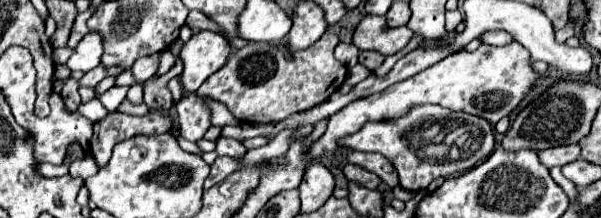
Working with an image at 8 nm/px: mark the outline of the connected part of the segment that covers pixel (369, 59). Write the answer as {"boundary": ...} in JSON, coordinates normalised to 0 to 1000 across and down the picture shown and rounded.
{"boundary":[[[601,234],[597,243],[597,289],[607,298],[611,317],[627,317],[637,289],[637,252],[631,252],[627,234]]]}

